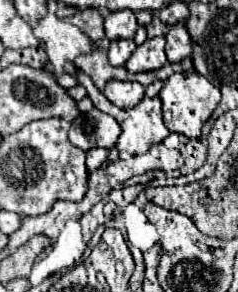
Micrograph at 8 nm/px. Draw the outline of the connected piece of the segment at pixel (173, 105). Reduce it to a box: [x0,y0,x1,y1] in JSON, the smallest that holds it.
[159,71,221,139]

